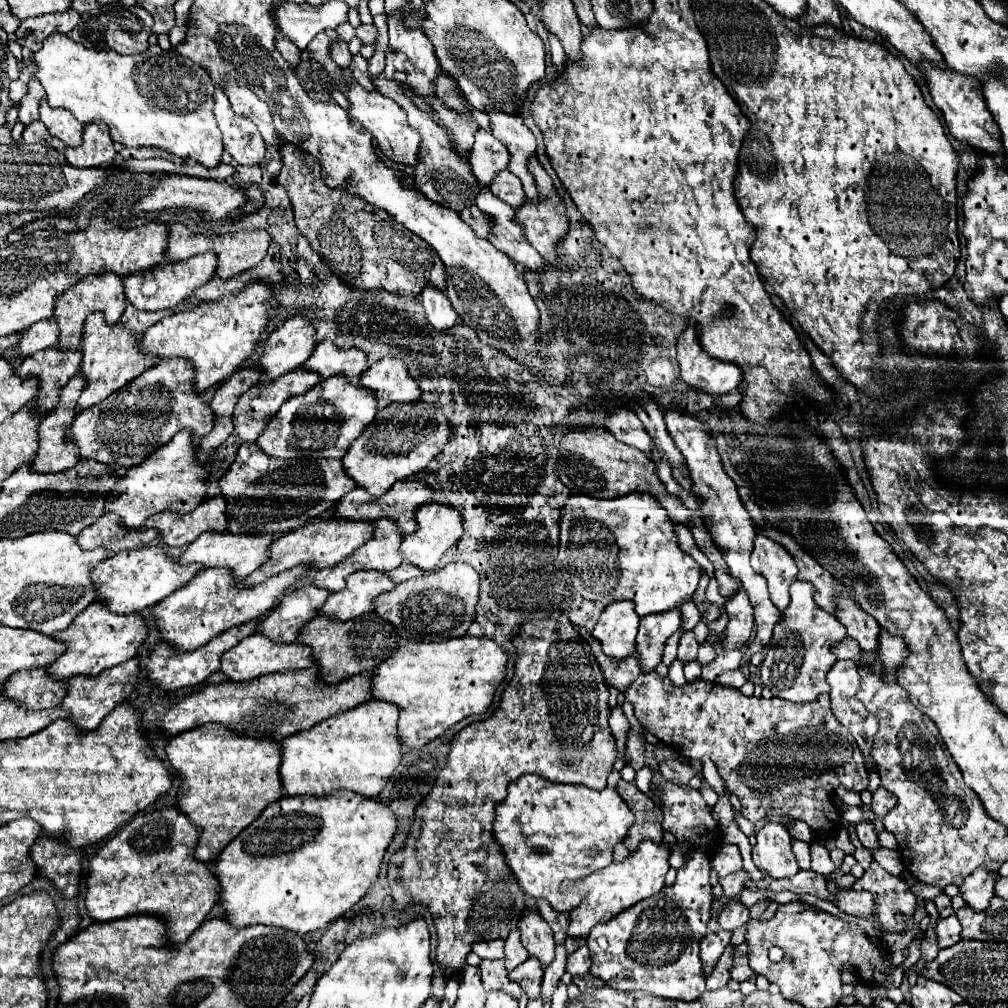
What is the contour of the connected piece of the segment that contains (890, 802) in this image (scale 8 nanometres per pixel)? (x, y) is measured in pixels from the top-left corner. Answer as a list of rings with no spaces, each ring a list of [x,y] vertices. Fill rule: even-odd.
[[[877,788],[873,792],[873,804],[871,804],[871,808],[873,808],[873,812],[875,812],[877,818],[883,818],[895,804],[897,804],[897,798],[891,792],[887,792],[885,788]]]

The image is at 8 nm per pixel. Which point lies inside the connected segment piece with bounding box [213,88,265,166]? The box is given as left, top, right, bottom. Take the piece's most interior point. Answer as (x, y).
(240, 138)

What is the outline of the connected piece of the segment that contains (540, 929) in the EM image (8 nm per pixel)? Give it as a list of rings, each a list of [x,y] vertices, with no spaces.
[[[527,910],[519,922],[521,942],[529,956],[537,958],[543,968],[547,968],[555,958],[555,940],[549,924],[539,916],[539,912]]]

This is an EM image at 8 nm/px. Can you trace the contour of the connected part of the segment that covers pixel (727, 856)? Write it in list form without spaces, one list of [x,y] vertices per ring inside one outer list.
[[[723,844],[721,850],[717,850],[717,854],[713,856],[711,868],[717,872],[719,878],[725,878],[725,876],[729,876],[733,872],[741,872],[743,862],[741,862],[739,848],[735,844]]]

